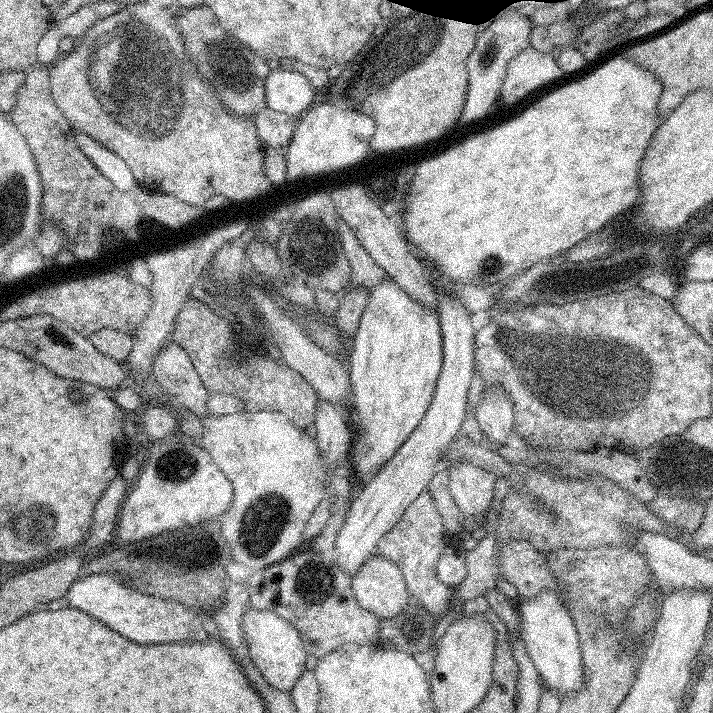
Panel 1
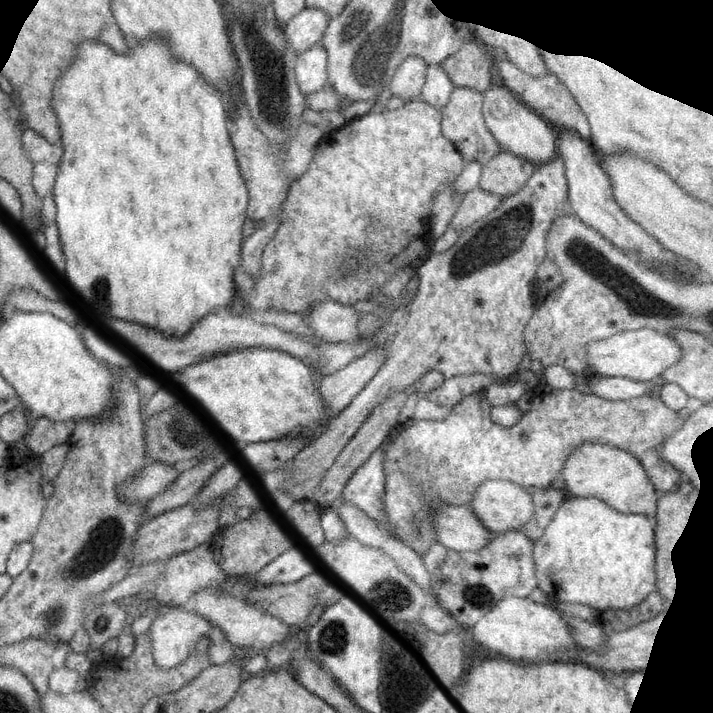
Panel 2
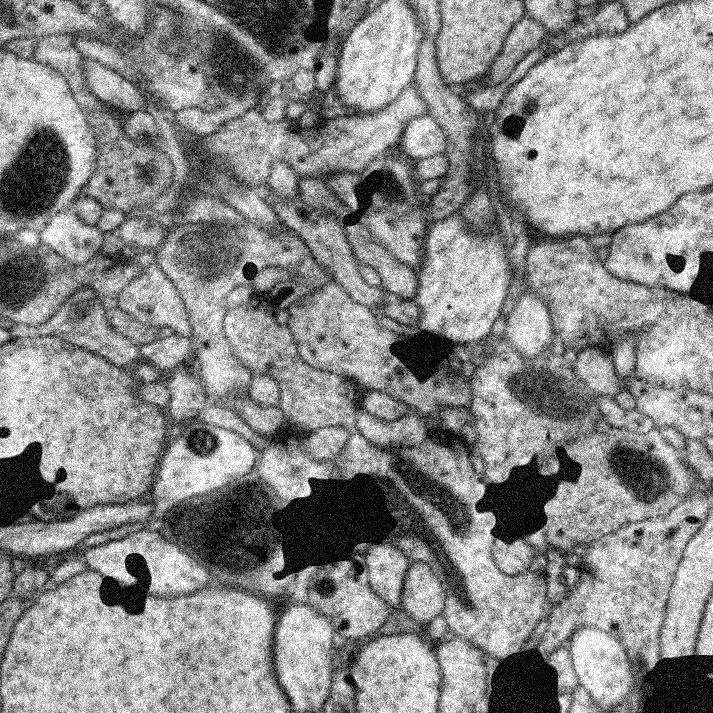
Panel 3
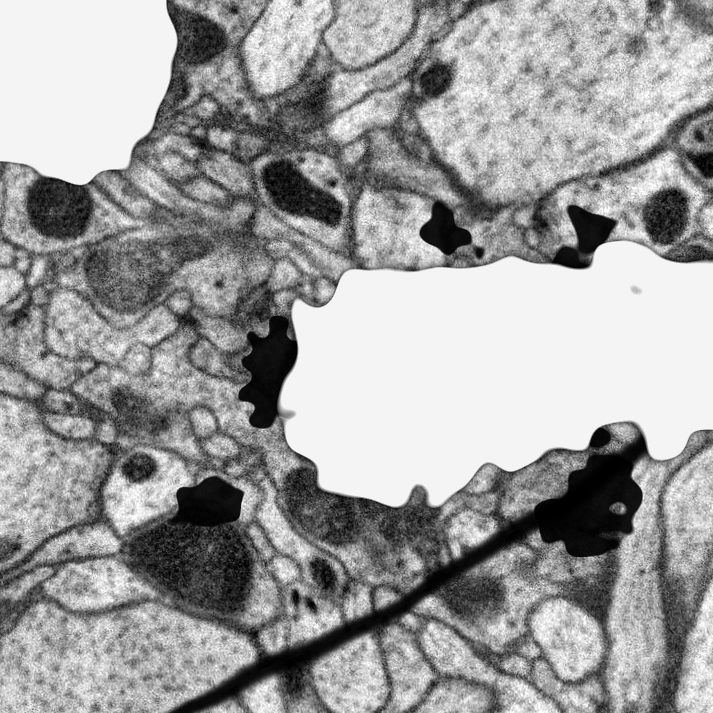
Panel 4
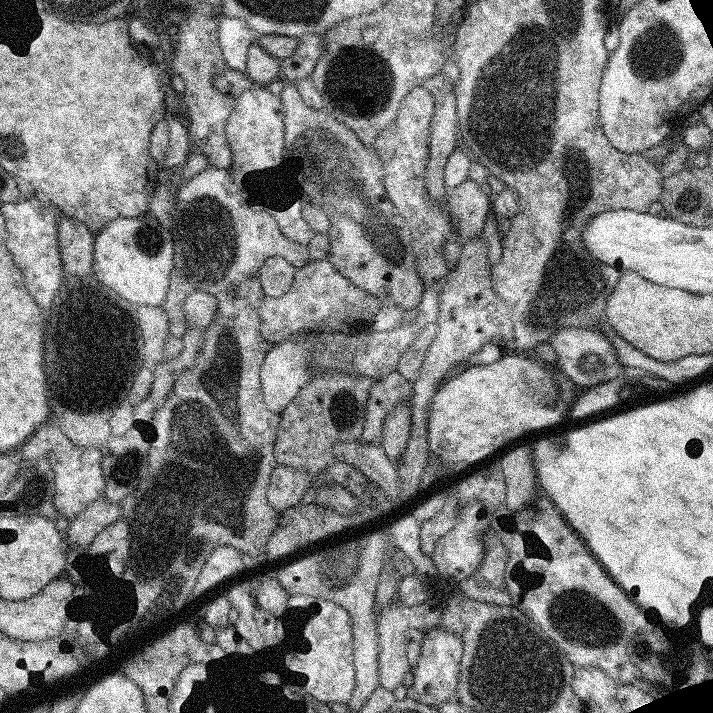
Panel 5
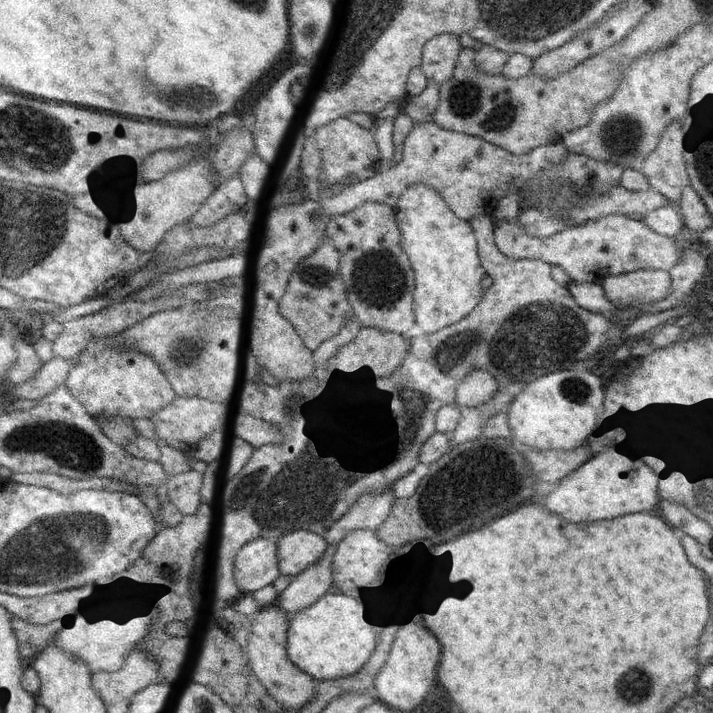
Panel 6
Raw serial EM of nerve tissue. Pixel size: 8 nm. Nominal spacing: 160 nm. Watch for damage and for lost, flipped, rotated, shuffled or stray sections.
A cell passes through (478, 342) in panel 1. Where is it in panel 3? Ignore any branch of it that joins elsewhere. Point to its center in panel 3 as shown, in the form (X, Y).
(683, 342)

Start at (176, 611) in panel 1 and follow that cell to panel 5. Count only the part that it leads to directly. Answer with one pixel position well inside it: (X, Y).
(32, 242)

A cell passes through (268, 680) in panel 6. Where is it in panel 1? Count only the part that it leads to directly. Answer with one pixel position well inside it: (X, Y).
(464, 657)

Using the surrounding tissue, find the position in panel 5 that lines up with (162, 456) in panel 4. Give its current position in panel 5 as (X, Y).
(169, 267)

